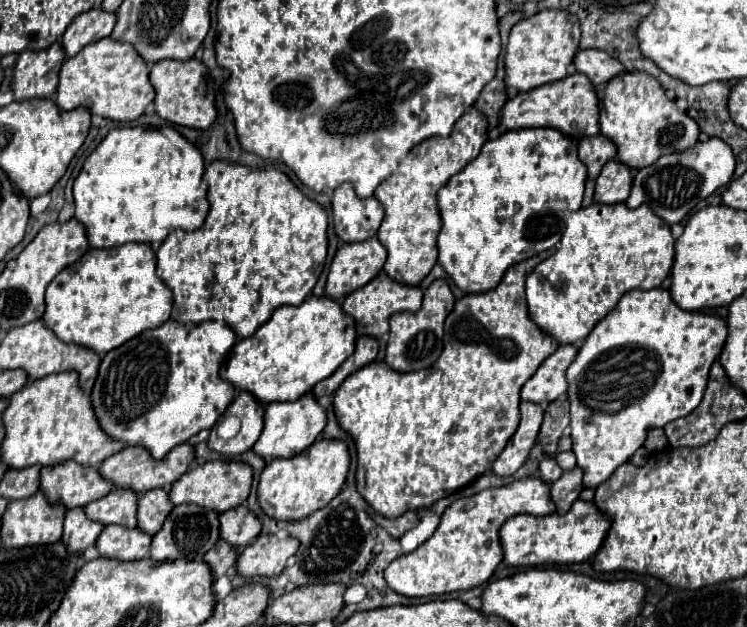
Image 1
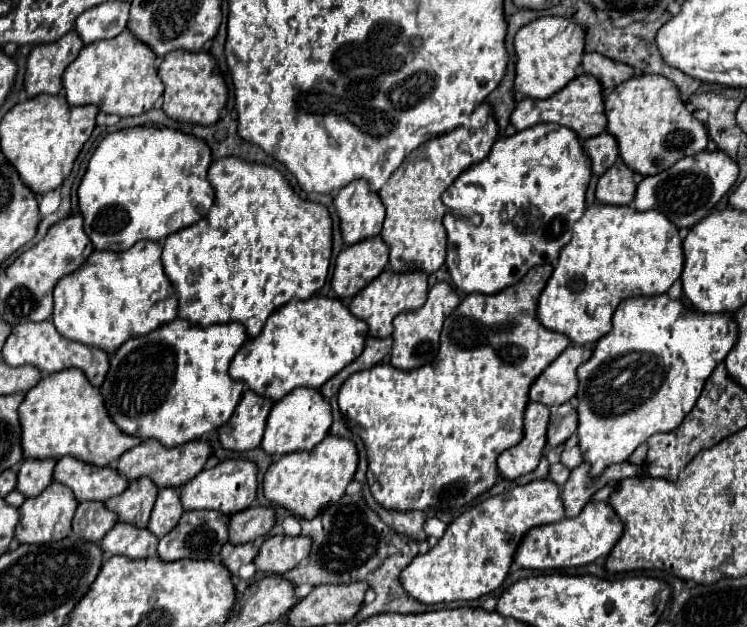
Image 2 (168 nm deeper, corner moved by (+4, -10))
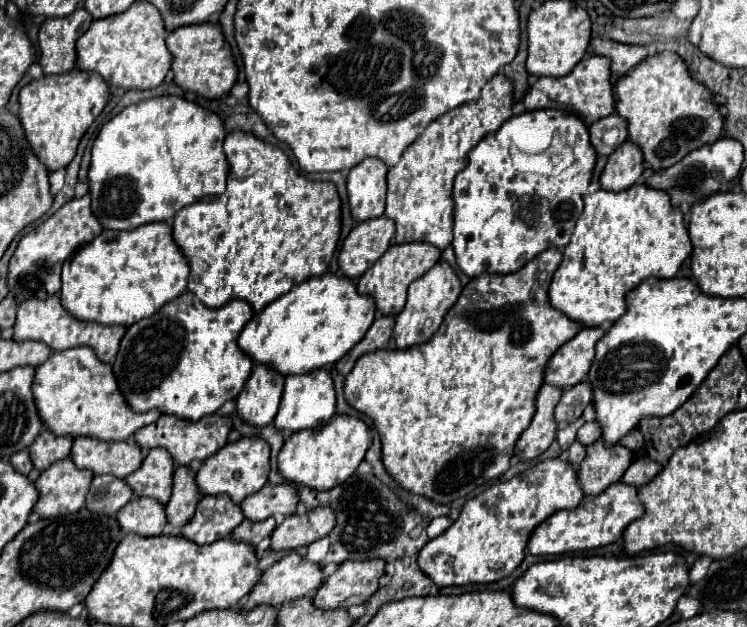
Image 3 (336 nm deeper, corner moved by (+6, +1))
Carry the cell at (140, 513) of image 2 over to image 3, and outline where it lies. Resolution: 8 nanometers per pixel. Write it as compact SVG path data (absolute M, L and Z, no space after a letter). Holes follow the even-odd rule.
M154 448L144 458L142 466L132 472L126 482L132 486L136 496L150 496L160 502L168 502L172 494L172 472L176 464L166 448Z

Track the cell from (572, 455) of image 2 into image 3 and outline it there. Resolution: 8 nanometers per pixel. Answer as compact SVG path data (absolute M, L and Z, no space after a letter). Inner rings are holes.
M592 420L592 422L586 422L580 430L578 430L578 442L582 442L582 444L592 444L592 442L596 442L600 438L600 426L596 424L596 420Z

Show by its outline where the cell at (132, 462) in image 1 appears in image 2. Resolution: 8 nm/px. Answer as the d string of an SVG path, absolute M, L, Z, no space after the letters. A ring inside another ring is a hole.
M142 441L138 447L126 451L116 465L116 471L124 477L128 477L128 481L134 479L150 479L154 481L154 485L158 489L170 487L170 489L180 489L186 481L190 481L194 475L198 475L206 463L210 455L210 445L206 441L190 441L182 447L174 447L174 449L166 449L156 441Z

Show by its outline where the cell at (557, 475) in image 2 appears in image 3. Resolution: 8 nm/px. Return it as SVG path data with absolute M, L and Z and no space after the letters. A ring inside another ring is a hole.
M576 440L576 442L570 446L570 450L568 450L568 462L572 462L574 466L578 466L578 464L582 462L584 454L586 454L586 446Z

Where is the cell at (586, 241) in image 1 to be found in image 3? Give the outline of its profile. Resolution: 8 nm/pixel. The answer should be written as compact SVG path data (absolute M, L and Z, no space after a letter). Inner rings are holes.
M632 184L628 190L620 192L598 190L584 196L584 212L576 222L570 244L564 248L564 260L550 284L550 304L568 318L582 322L585 327L599 327L608 331L626 312L624 296L632 288L636 288L648 276L674 278L690 254L692 244L684 226L684 214L680 208L672 208L666 192L648 188L646 184Z

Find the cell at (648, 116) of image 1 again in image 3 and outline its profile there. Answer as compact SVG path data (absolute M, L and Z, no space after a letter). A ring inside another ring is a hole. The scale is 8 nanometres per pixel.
M674 52L648 56L616 82L616 112L628 120L630 140L642 148L652 170L664 170L680 162L688 152L712 144L722 136L724 116L712 92L688 76L688 66Z

